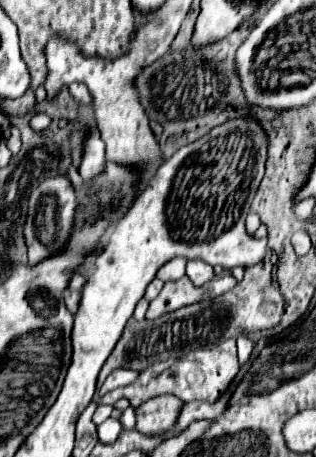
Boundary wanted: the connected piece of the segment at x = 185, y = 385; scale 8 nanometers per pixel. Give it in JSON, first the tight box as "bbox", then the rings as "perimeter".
{"bbox":[96,339,240,407],"perimeter":[[[236,339],[224,341],[220,345],[216,345],[214,349],[198,349],[186,357],[180,359],[170,359],[168,367],[156,365],[156,367],[148,367],[140,373],[138,381],[122,387],[122,389],[114,389],[110,393],[106,393],[104,397],[98,397],[96,403],[108,403],[114,405],[120,397],[126,397],[134,407],[138,407],[140,403],[148,401],[150,397],[162,395],[162,393],[172,393],[176,397],[180,397],[182,401],[208,401],[208,403],[216,403],[226,389],[230,387],[230,383],[234,381],[234,377],[238,375],[240,365],[238,365],[238,355],[236,355]]]}

